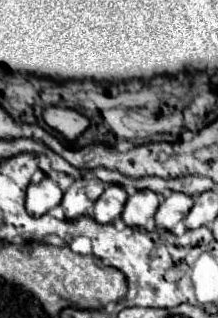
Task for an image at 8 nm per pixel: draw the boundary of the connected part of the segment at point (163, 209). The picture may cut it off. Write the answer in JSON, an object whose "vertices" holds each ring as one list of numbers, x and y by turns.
{"vertices":[[172,192,156,212,156,228,158,230,174,230,180,220,186,218,186,214,192,208,192,198,180,192]]}

